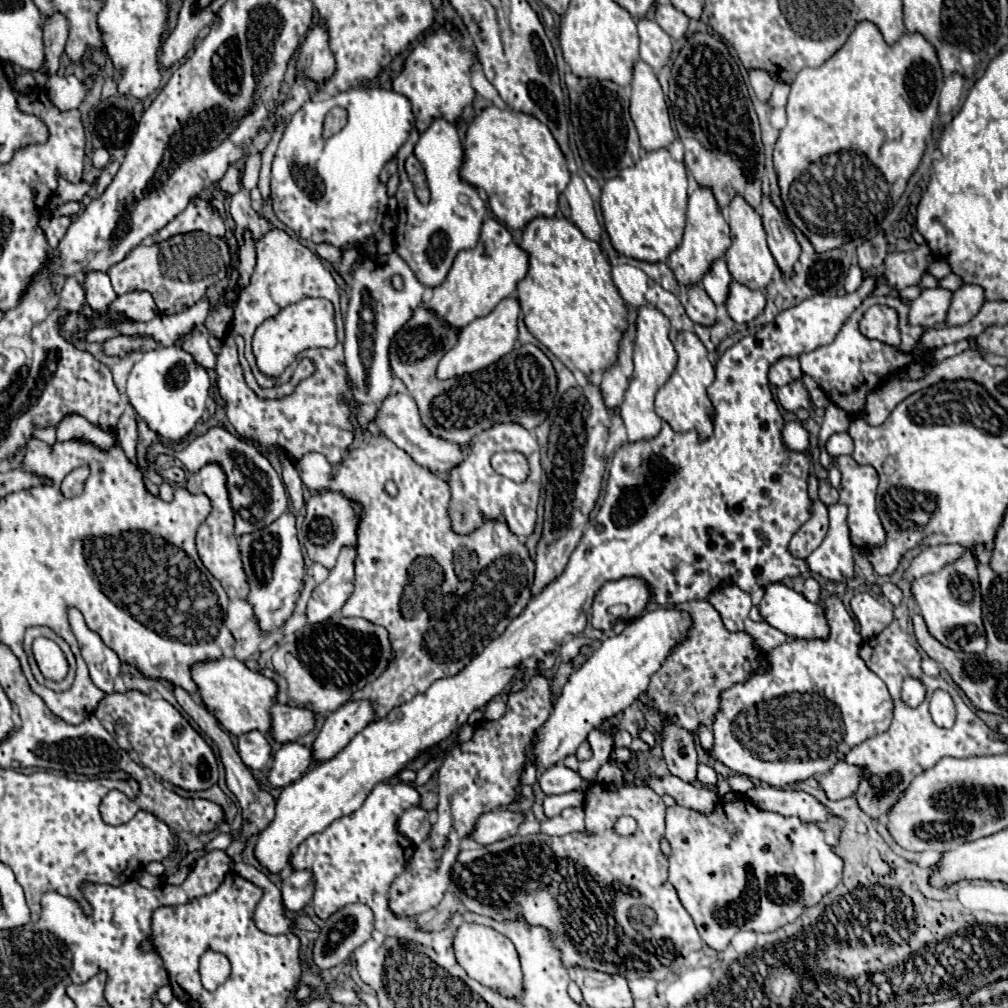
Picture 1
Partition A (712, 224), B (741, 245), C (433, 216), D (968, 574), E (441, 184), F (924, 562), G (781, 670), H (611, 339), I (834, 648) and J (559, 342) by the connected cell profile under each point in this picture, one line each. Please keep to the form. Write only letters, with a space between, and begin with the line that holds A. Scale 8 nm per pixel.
A
B
C E
D
F
G I
H J

